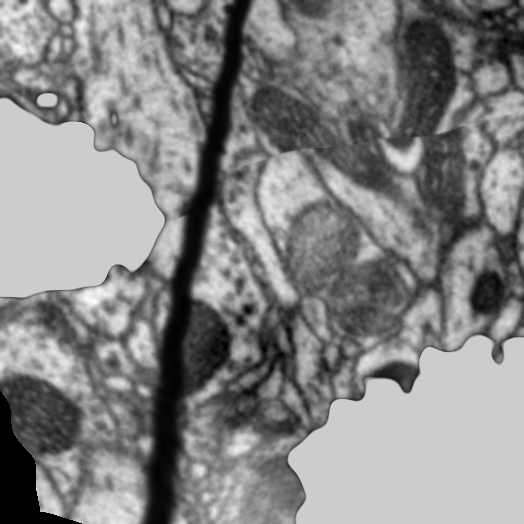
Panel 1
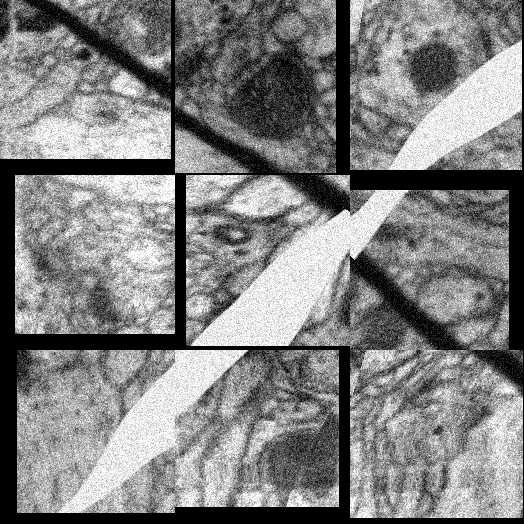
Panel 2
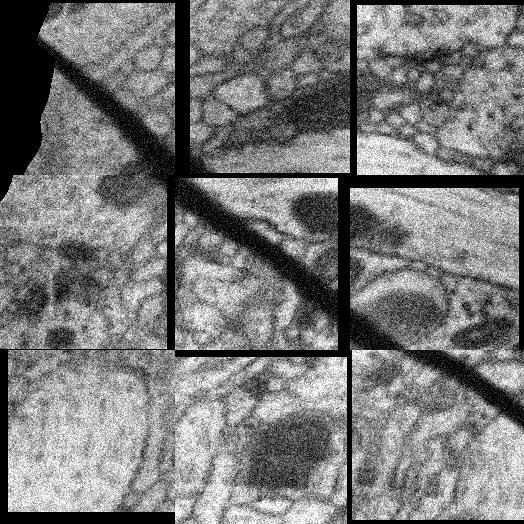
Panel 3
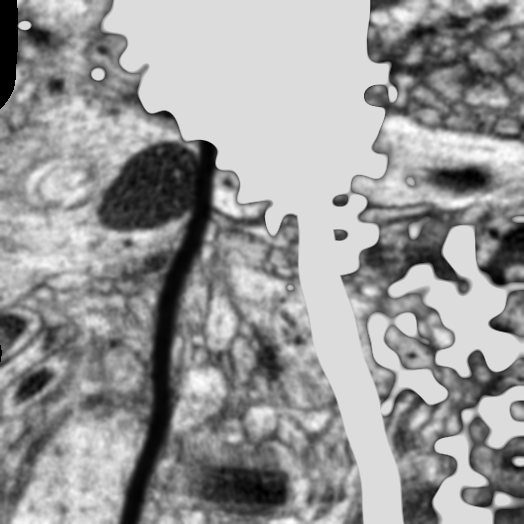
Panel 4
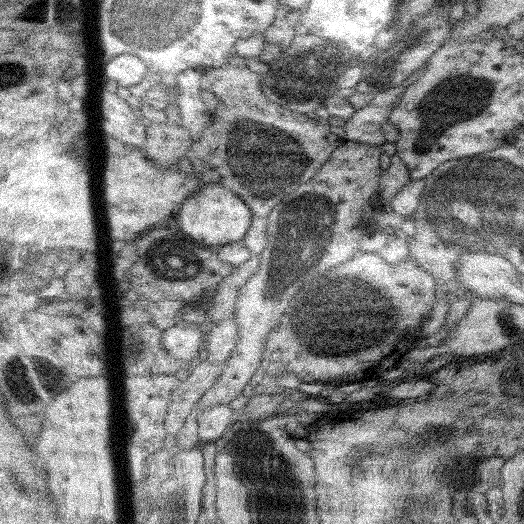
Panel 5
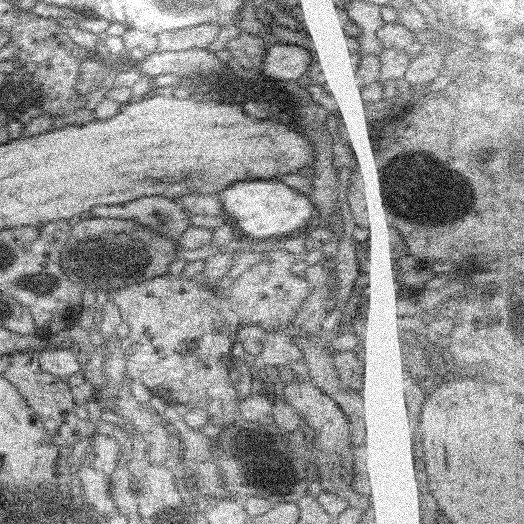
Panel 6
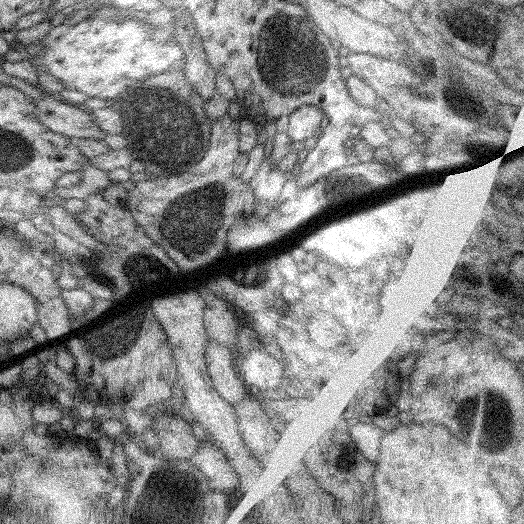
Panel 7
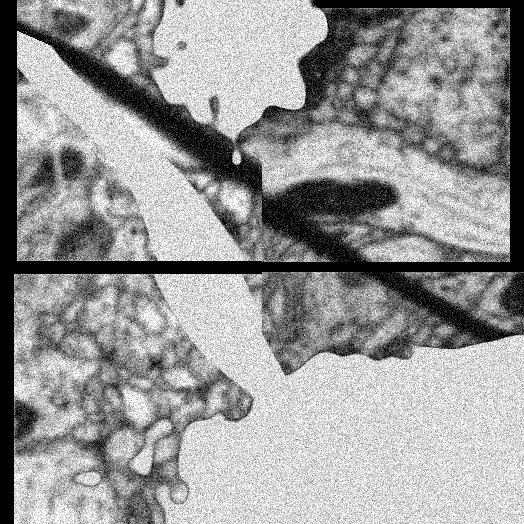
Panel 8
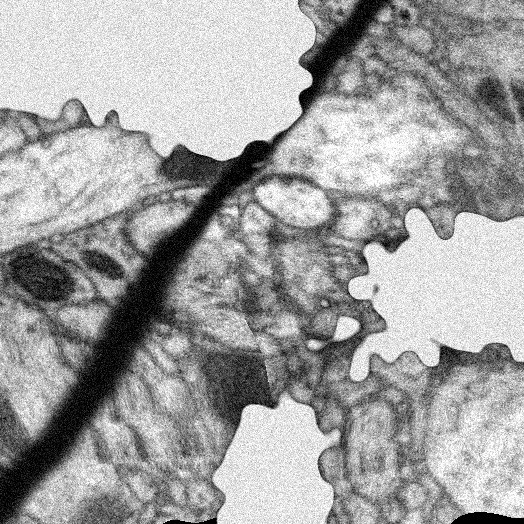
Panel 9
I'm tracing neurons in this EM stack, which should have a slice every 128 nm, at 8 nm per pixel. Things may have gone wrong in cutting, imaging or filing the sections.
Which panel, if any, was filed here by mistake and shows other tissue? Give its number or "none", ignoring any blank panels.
1

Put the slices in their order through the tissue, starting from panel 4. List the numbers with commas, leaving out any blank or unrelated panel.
4, 6, 3, 9, 8, 2, 7, 5

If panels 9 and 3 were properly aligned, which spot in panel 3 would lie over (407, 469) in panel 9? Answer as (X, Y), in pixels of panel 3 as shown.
(164, 463)

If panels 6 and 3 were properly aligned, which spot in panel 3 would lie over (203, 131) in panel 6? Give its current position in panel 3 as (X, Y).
(333, 159)

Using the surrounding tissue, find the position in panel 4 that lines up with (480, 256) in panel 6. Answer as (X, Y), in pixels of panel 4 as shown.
(100, 267)

